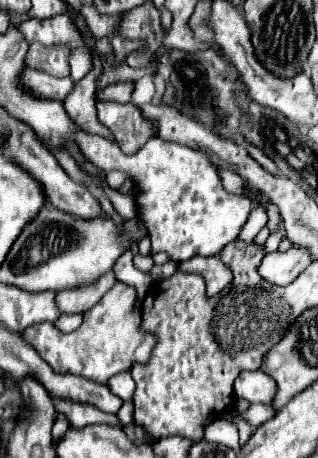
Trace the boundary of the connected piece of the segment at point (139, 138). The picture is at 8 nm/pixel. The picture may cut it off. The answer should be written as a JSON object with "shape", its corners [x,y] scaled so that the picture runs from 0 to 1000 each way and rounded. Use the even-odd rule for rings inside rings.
{"shape":[[[299,223],[318,266],[368,293],[393,336],[425,336],[462,306],[494,297],[494,266],[462,262],[425,227]]]}

